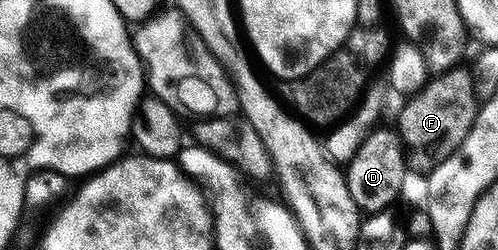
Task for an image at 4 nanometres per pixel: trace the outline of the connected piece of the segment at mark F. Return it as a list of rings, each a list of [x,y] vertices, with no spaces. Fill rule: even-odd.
[[[457,67],[435,74],[427,85],[403,104],[400,118],[394,125],[400,140],[404,142],[407,168],[417,169],[421,175],[427,175],[434,167],[438,167],[438,163],[442,163],[442,159],[454,155],[462,139],[466,139],[476,118],[478,98],[471,72],[467,68]]]

